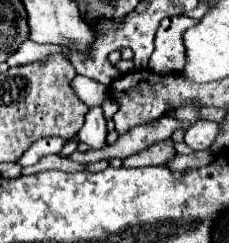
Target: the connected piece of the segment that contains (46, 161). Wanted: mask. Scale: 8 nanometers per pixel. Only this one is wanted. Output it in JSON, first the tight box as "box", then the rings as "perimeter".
{"box":[23,155,83,175],"perimeter":[[[45,155],[33,167],[25,167],[23,175],[39,173],[39,171],[45,171],[45,169],[79,169],[79,171],[83,171],[83,165],[79,165],[75,161],[69,161],[69,159],[63,159],[59,155]]]}

